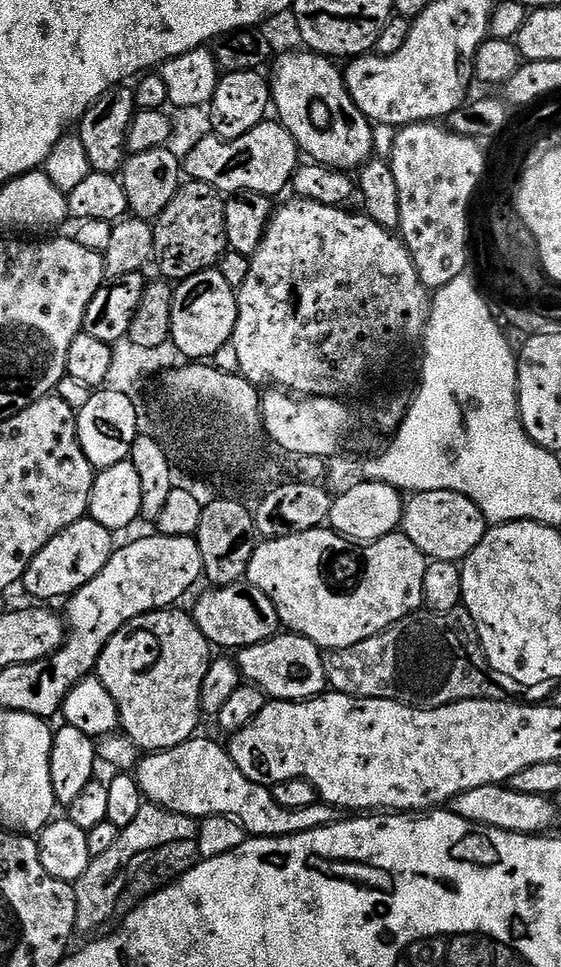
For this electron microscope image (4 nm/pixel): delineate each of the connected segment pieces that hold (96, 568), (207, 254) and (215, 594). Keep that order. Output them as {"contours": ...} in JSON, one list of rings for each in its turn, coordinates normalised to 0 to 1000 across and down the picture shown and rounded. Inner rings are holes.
{"contours":[[[[162,536],[118,544],[118,548],[105,550],[89,560],[82,560],[82,565],[75,565],[75,569],[68,569],[68,573],[43,592],[39,608],[45,608],[64,623],[127,616],[130,612],[159,604],[189,586],[203,570],[200,558],[201,551]]],[[[355,188],[323,189],[321,193],[314,195],[310,205],[296,213],[296,217],[289,217],[289,221],[280,223],[271,232],[271,264],[275,266],[275,273],[285,276],[285,281],[296,289],[307,290],[305,292],[319,292],[332,289],[335,285],[344,285],[349,281],[364,281],[371,277],[380,276],[380,274],[387,272],[383,269],[389,268],[398,261],[403,261],[403,245],[399,242],[399,212],[394,204],[389,202],[385,195],[376,194],[373,190],[360,190]]],[[[422,602],[385,606],[371,611],[378,612],[367,613],[351,623],[349,630],[340,630],[339,636],[373,667],[426,672],[465,666],[494,657],[501,648],[499,640],[488,631],[488,623],[481,623],[467,610],[451,608],[440,602]]]]}

